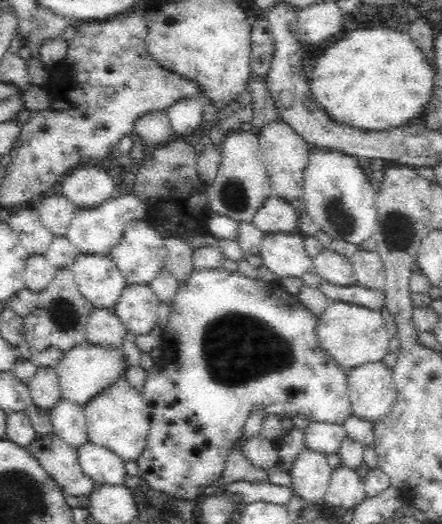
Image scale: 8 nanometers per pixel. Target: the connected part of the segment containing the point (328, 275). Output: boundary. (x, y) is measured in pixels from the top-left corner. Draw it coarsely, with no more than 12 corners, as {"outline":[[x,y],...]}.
{"outline":[[327,248],[314,272],[332,285],[354,286],[348,258]]}

